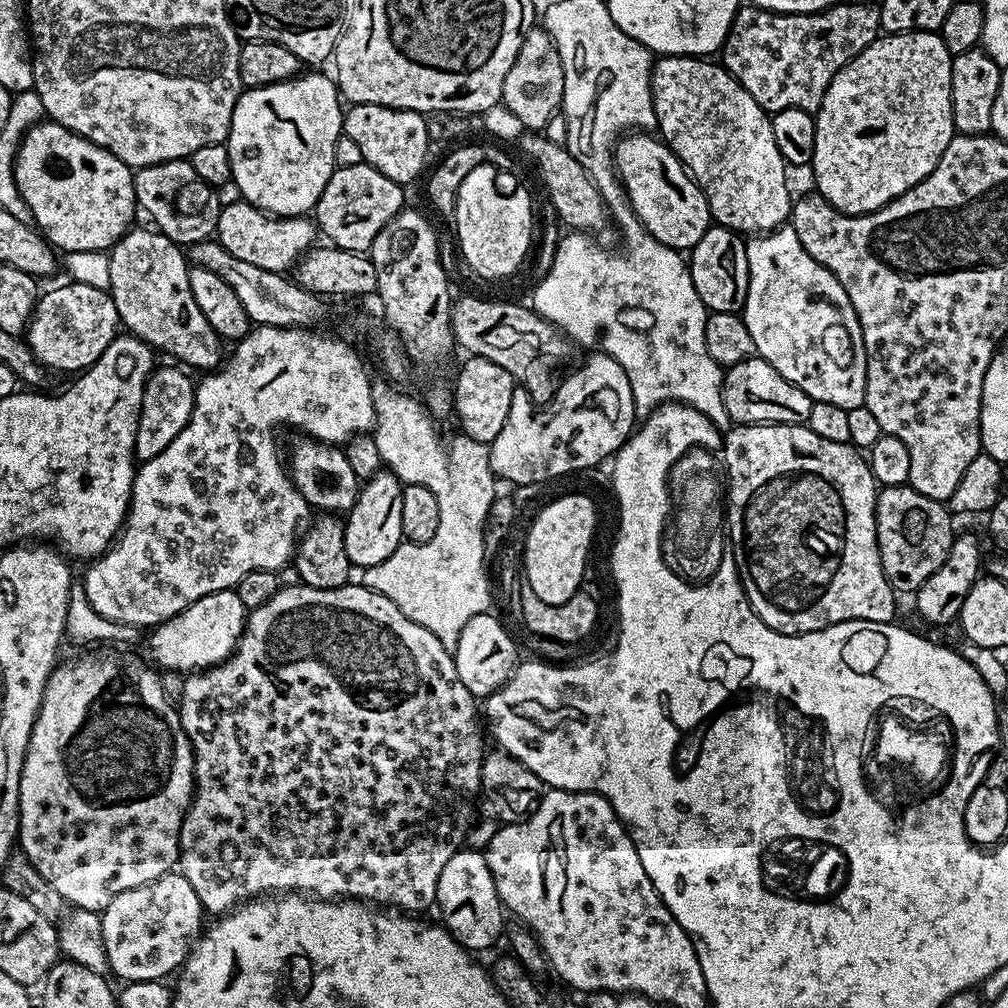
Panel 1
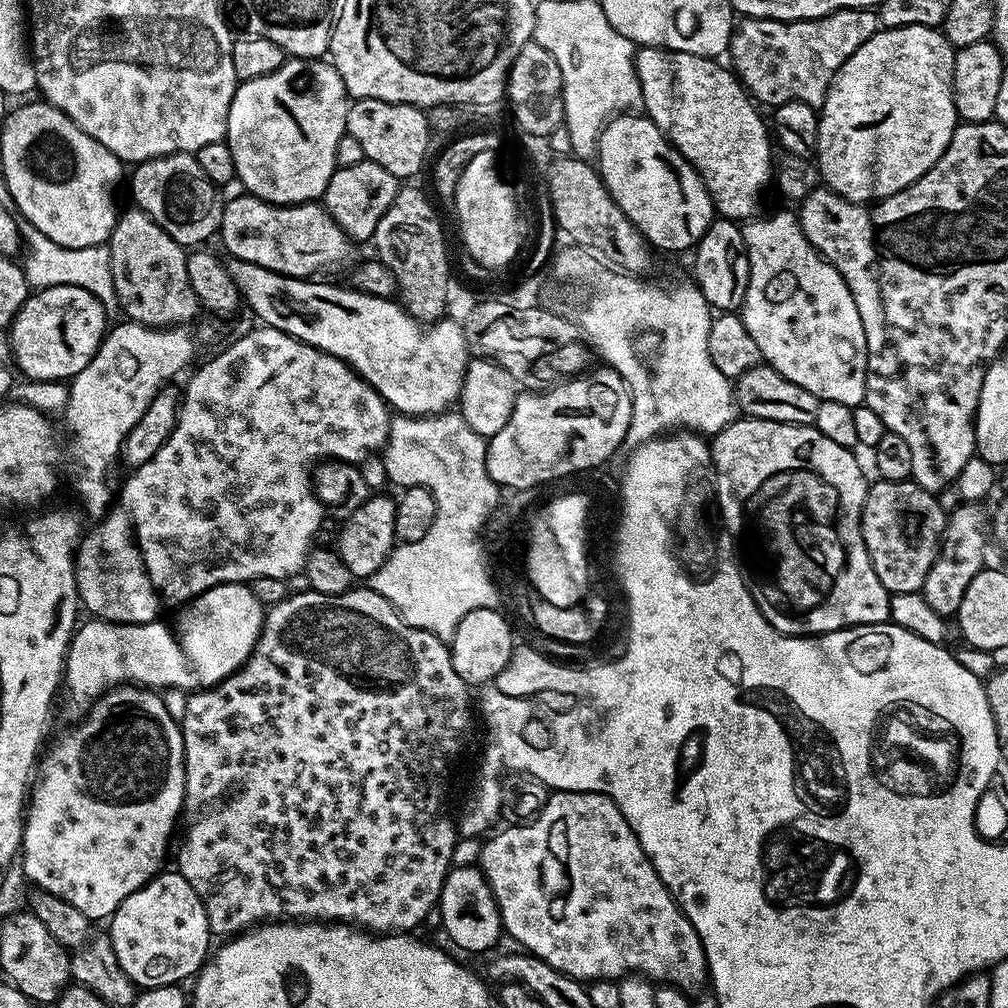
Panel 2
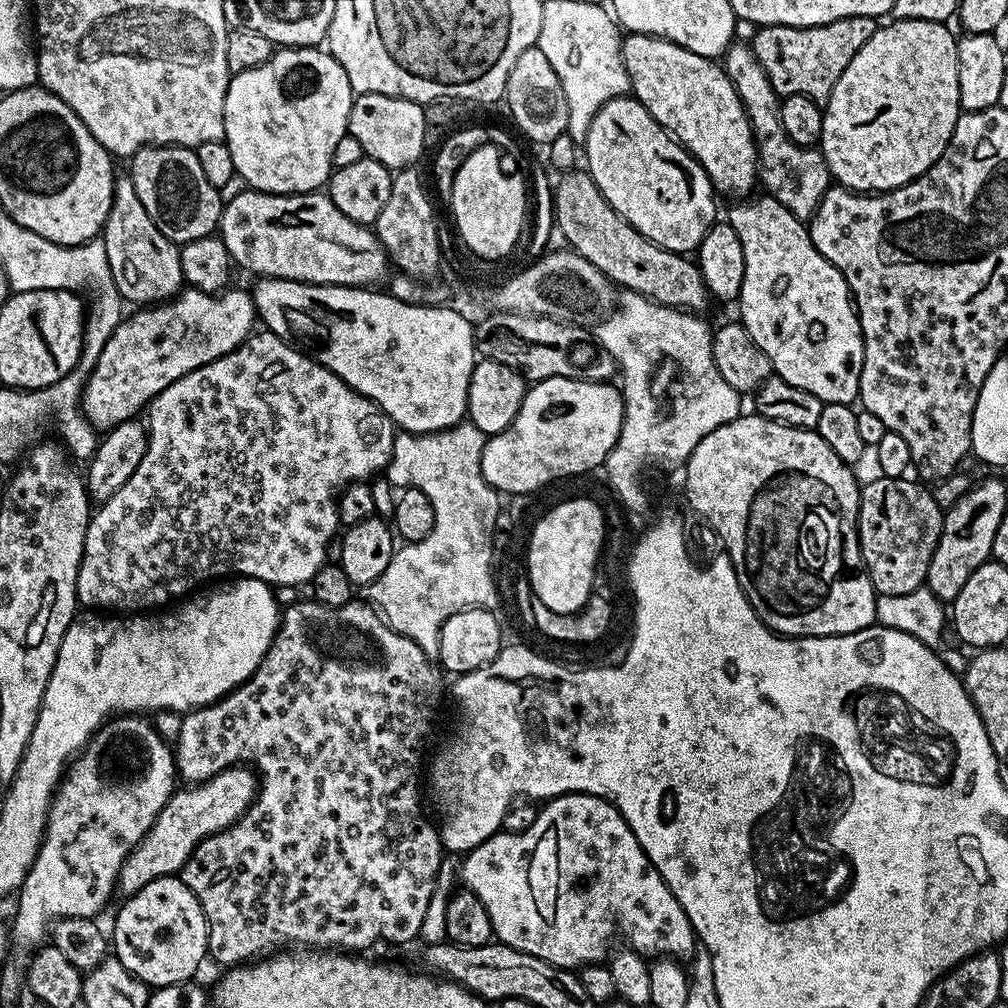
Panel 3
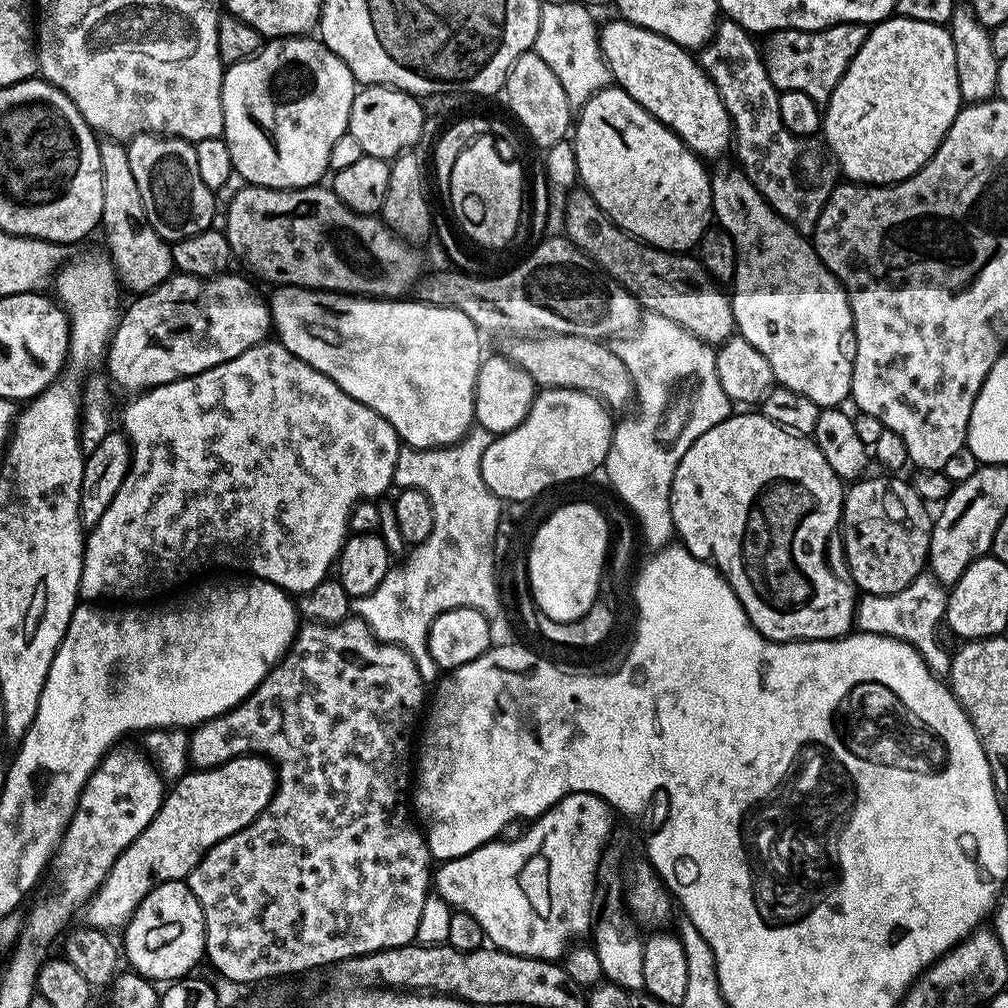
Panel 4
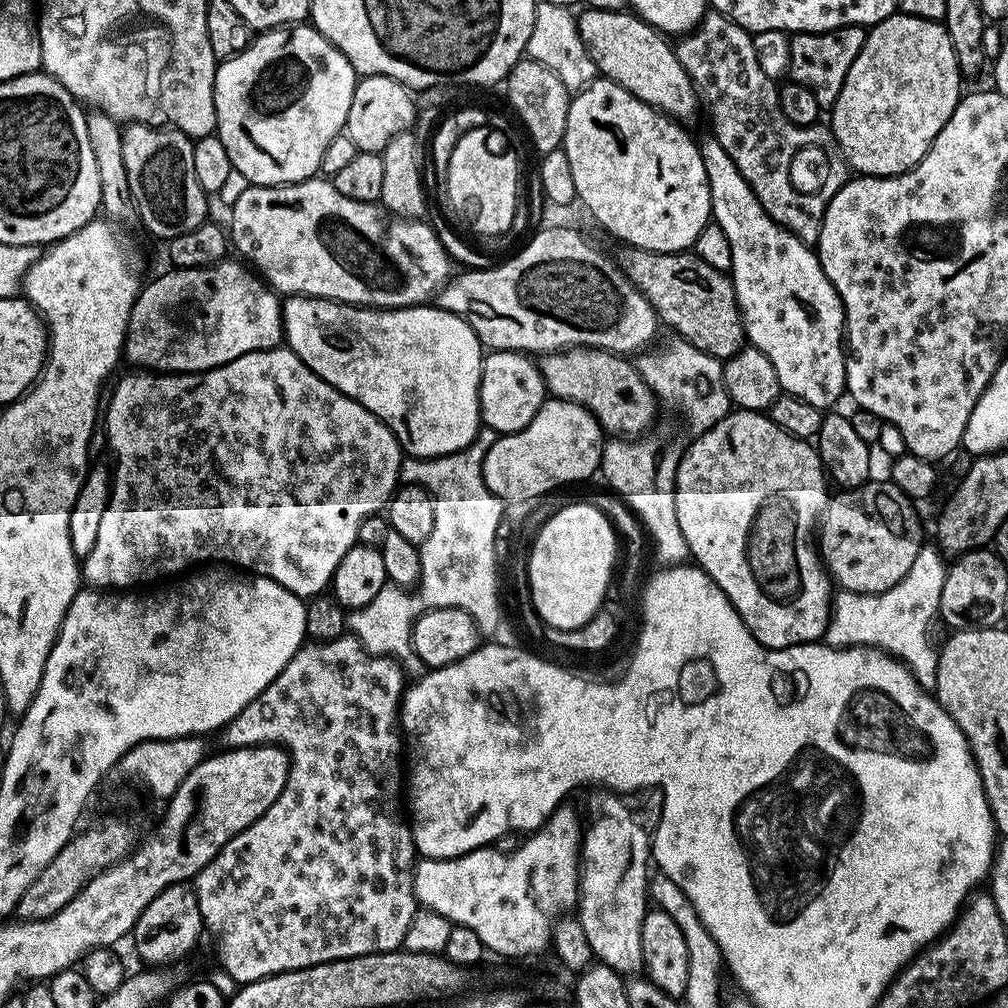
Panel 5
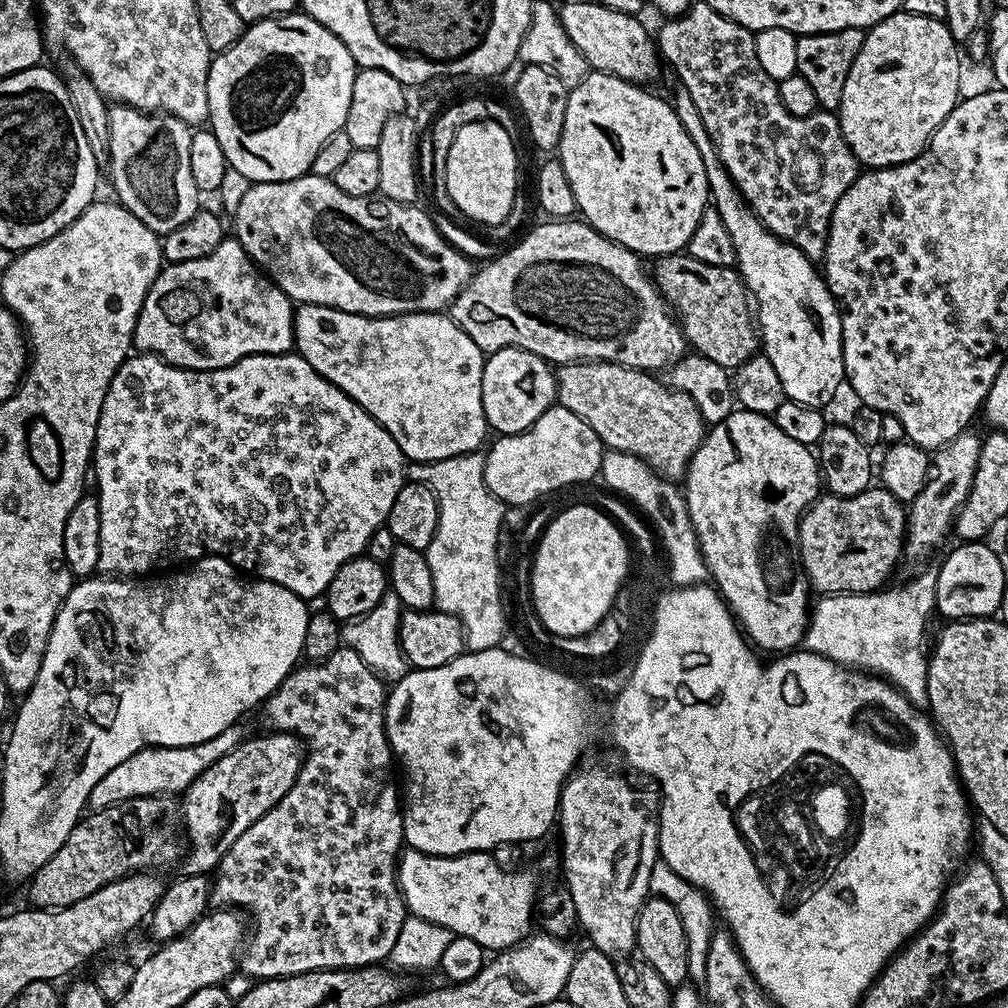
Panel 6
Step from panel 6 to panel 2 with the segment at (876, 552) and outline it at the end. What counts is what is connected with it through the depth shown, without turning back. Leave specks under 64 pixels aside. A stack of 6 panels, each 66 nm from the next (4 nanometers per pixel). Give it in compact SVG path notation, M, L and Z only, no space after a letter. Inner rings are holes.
M881 480L869 483L864 513L860 519L860 529L866 542L866 550L870 554L870 562L874 566L874 574L878 574L878 582L886 586L889 594L897 592L920 592L926 582L926 574L930 574L930 566L940 557L940 546L944 538L946 509L939 499L924 488L919 488L915 480Z

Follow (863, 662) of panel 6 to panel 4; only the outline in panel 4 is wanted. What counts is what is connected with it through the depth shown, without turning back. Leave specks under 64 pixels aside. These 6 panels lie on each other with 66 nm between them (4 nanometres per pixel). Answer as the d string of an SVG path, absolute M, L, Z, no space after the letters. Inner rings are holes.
M921 574L898 594L889 596L861 595L856 609L855 627L862 632L873 632L883 636L893 636L895 640L904 640L910 646L919 649L923 660L929 661L928 651L936 650L940 644L936 641L936 627L941 627L946 607L945 585L936 581L931 574Z

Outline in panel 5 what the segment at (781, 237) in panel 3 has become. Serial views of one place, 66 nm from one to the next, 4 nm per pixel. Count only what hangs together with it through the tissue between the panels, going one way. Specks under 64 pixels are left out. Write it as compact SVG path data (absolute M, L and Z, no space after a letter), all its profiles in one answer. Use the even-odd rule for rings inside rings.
M705 136L704 141L699 141L698 147L702 162L706 166L706 178L710 186L712 220L721 228L726 242L732 247L730 275L736 291L736 301L740 307L740 316L744 320L747 343L762 350L762 354L766 354L766 358L774 362L774 374L778 374L778 382L787 395L802 398L810 402L810 406L821 410L831 409L828 407L846 392L846 325L840 295L834 290L830 278L826 278L815 251L766 214L754 190L750 190L746 178L742 178L738 166L734 166L734 158L730 158L730 154L722 150L715 136Z

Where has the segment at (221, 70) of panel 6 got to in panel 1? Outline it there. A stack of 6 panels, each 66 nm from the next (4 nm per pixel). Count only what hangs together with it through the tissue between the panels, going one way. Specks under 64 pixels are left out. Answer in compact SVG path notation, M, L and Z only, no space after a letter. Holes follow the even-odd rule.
M320 70L306 72L277 84L241 91L230 122L226 143L232 163L231 179L247 203L273 216L311 213L322 190L326 190L326 182L330 182L332 173L337 169L334 146L344 126L345 109L340 108L342 97L331 75L323 76Z

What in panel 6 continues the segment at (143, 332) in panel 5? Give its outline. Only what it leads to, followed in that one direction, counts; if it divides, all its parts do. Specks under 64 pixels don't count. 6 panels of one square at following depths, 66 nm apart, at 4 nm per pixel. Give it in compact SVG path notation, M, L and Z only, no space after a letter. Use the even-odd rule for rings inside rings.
M225 238L218 247L210 250L210 254L206 254L206 258L194 258L194 262L165 263L161 267L160 273L156 275L156 281L152 283L146 294L146 302L142 302L142 310L138 314L138 322L134 326L132 342L137 353L158 356L176 368L193 368L195 372L213 372L219 368L228 368L247 356L282 356L291 353L294 348L293 319L293 301L289 300L284 291L277 284L272 283L267 276L258 274L256 265L252 263L246 250L235 238Z

